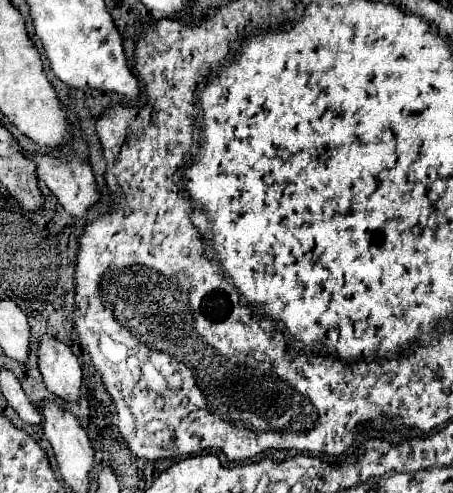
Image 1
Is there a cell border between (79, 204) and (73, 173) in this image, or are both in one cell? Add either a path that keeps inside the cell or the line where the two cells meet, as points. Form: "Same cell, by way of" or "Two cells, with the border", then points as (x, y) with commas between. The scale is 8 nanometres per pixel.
Same cell, by way of (85, 193)

